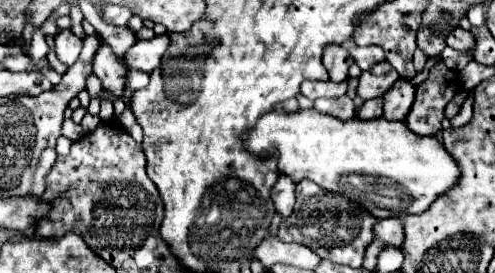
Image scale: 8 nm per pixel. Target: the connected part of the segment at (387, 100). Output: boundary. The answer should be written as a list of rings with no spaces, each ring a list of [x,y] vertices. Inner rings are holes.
[[[405,79],[395,81],[395,85],[383,95],[383,117],[403,121],[413,105],[413,97],[415,87],[409,81]]]

